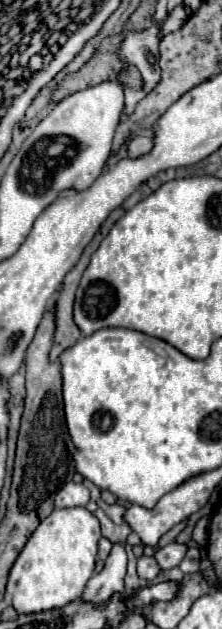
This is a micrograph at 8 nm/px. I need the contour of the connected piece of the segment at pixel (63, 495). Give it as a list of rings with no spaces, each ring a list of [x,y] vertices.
[[[67,483],[55,497],[57,507],[85,507],[89,503],[89,489],[81,483]]]

